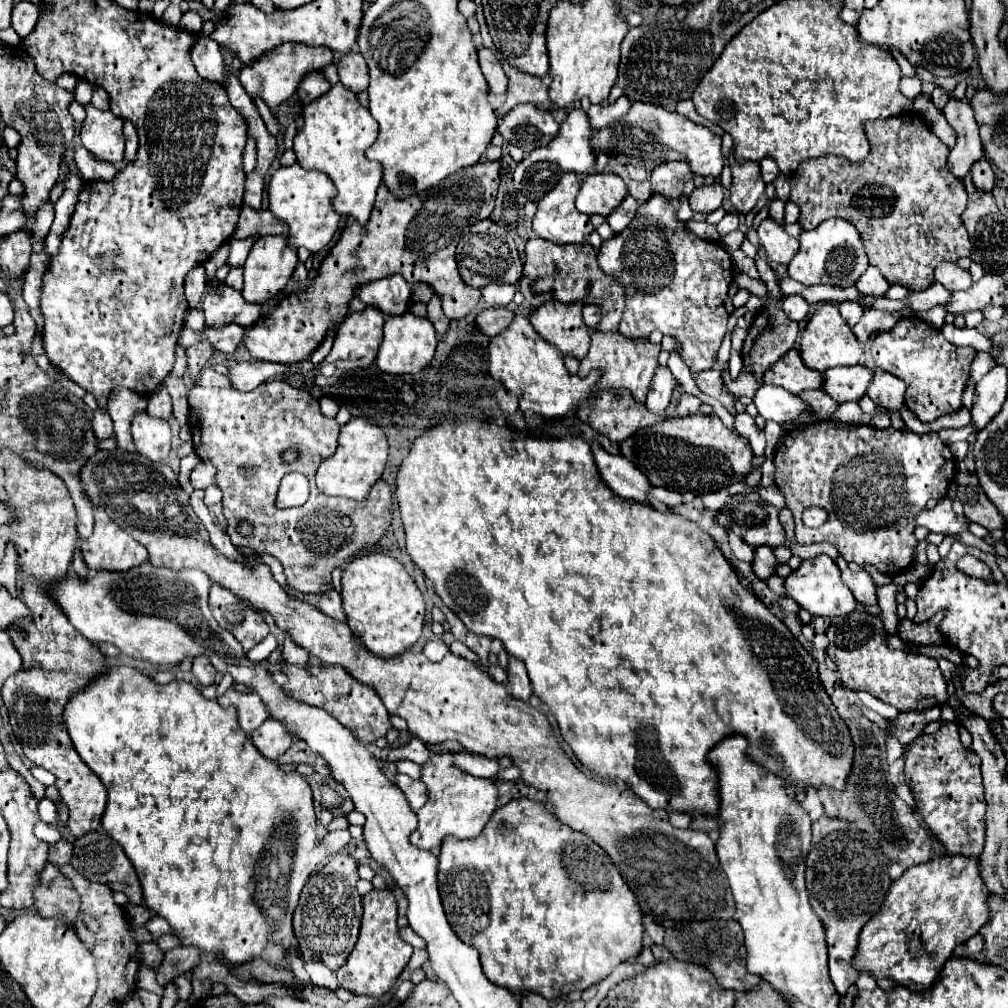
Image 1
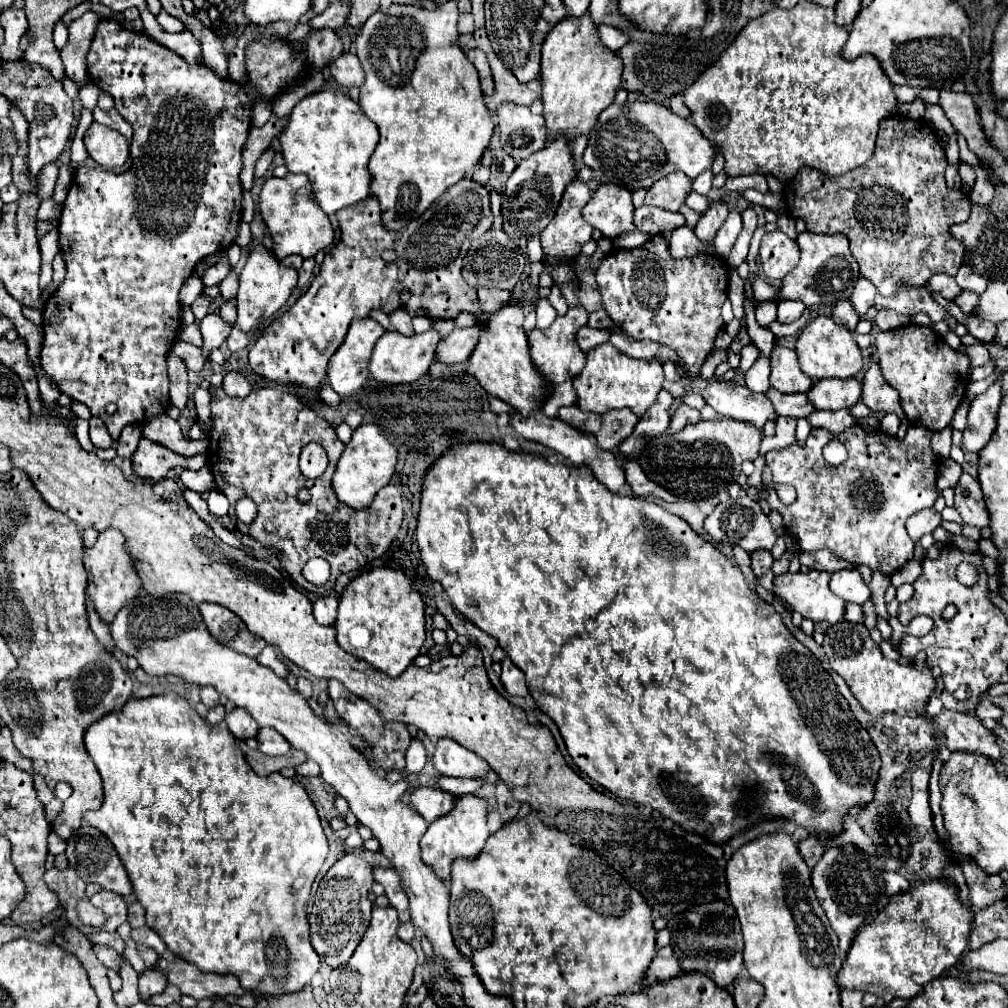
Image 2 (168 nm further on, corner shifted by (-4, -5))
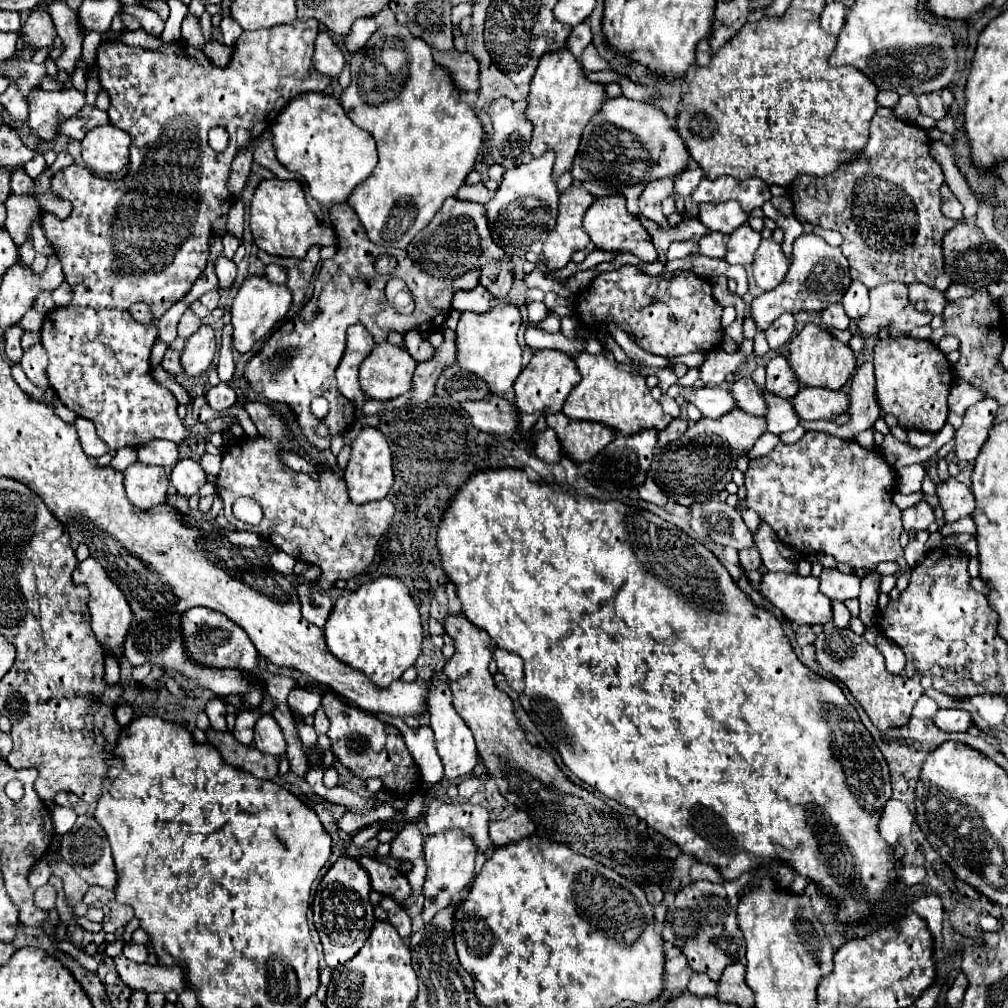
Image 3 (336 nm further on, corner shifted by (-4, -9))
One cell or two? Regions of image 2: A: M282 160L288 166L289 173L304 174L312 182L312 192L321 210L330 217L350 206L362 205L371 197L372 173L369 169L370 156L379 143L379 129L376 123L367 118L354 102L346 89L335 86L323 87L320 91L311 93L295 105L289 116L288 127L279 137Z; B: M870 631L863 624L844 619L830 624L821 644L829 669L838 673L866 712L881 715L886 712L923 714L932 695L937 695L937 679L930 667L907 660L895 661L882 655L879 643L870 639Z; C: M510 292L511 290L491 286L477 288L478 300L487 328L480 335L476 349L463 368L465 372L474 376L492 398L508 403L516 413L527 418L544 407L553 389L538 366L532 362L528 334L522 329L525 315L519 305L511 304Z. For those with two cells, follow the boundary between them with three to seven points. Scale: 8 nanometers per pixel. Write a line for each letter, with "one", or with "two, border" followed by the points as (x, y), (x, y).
A: one
B: one
C: two, border (510, 304), (502, 306), (493, 313), (484, 315)

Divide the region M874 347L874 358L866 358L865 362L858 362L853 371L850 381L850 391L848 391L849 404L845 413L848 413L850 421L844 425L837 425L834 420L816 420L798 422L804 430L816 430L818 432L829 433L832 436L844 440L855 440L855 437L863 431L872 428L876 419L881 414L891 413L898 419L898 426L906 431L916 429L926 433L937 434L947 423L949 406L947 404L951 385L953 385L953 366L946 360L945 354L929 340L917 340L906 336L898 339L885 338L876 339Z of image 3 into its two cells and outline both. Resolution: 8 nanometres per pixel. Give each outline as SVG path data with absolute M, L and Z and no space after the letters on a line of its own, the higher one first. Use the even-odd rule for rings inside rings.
M906 336L898 339L876 339L874 366L876 400L884 413L891 413L898 419L898 426L906 431L916 429L937 434L947 423L949 406L947 404L951 385L953 385L953 366L946 360L945 354L929 340L917 340Z
M866 358L865 362L858 362L853 371L848 391L849 404L845 413L850 421L844 425L837 425L834 420L816 420L798 422L804 430L816 430L829 433L844 440L855 440L863 431L872 428L881 414L880 406L876 400L875 375L873 362Z

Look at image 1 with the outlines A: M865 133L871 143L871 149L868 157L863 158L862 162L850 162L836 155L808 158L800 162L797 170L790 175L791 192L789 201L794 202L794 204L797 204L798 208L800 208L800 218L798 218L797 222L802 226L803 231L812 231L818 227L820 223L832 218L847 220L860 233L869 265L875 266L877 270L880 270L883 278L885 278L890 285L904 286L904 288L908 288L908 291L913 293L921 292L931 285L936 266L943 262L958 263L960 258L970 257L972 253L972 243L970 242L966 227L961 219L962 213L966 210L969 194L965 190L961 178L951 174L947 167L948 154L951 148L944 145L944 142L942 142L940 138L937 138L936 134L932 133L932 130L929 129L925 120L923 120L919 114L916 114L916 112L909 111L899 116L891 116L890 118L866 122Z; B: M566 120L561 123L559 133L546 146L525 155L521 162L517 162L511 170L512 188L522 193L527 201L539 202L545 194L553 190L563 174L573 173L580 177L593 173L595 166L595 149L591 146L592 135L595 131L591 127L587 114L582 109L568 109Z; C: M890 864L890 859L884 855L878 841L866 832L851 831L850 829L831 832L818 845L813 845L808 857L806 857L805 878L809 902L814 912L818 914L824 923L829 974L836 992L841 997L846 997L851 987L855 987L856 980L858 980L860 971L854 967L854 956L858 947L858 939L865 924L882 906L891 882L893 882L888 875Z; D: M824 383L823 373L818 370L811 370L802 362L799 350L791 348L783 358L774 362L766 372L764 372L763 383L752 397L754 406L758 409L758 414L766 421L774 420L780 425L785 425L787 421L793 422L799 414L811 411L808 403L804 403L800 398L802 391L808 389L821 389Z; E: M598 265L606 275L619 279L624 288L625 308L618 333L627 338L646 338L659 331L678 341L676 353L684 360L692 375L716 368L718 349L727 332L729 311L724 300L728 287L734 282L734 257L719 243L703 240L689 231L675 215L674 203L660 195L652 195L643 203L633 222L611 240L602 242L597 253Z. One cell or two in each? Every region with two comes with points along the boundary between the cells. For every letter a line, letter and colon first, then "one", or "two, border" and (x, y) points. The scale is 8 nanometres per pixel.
A: one
B: one
C: one
D: two, border (762, 383), (780, 385), (789, 392), (798, 395)
E: one

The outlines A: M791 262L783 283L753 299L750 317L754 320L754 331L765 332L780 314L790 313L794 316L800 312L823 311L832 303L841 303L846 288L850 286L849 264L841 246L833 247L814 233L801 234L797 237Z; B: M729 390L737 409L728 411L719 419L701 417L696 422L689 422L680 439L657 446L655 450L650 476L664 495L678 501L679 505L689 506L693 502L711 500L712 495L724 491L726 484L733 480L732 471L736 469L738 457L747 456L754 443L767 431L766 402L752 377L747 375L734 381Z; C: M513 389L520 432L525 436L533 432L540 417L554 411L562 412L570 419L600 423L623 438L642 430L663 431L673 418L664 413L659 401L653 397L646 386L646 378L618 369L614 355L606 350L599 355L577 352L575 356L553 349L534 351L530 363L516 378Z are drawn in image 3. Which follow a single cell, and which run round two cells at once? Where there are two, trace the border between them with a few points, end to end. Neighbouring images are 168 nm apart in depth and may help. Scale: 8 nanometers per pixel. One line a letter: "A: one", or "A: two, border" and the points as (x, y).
A: one
B: two, border (737, 408), (751, 413), (764, 416)
C: two, border (573, 356), (572, 361), (579, 372), (580, 378), (564, 399), (561, 407), (562, 411)

